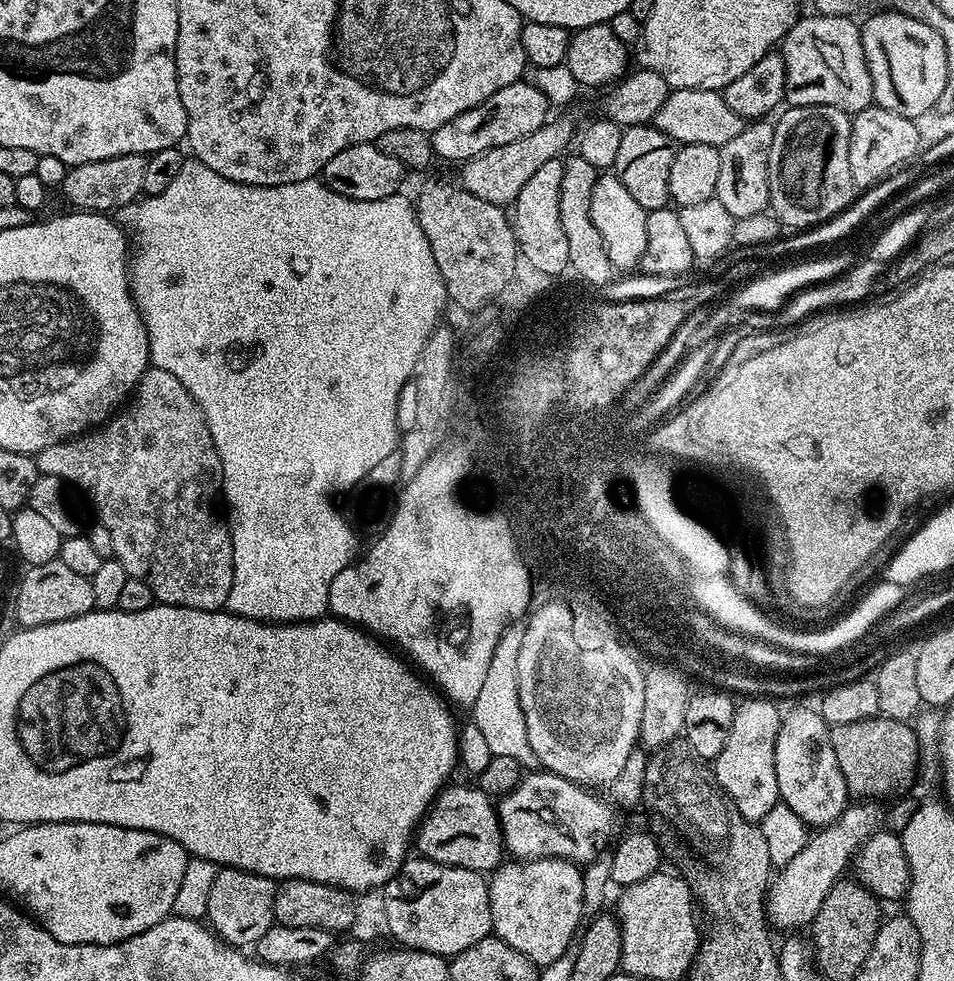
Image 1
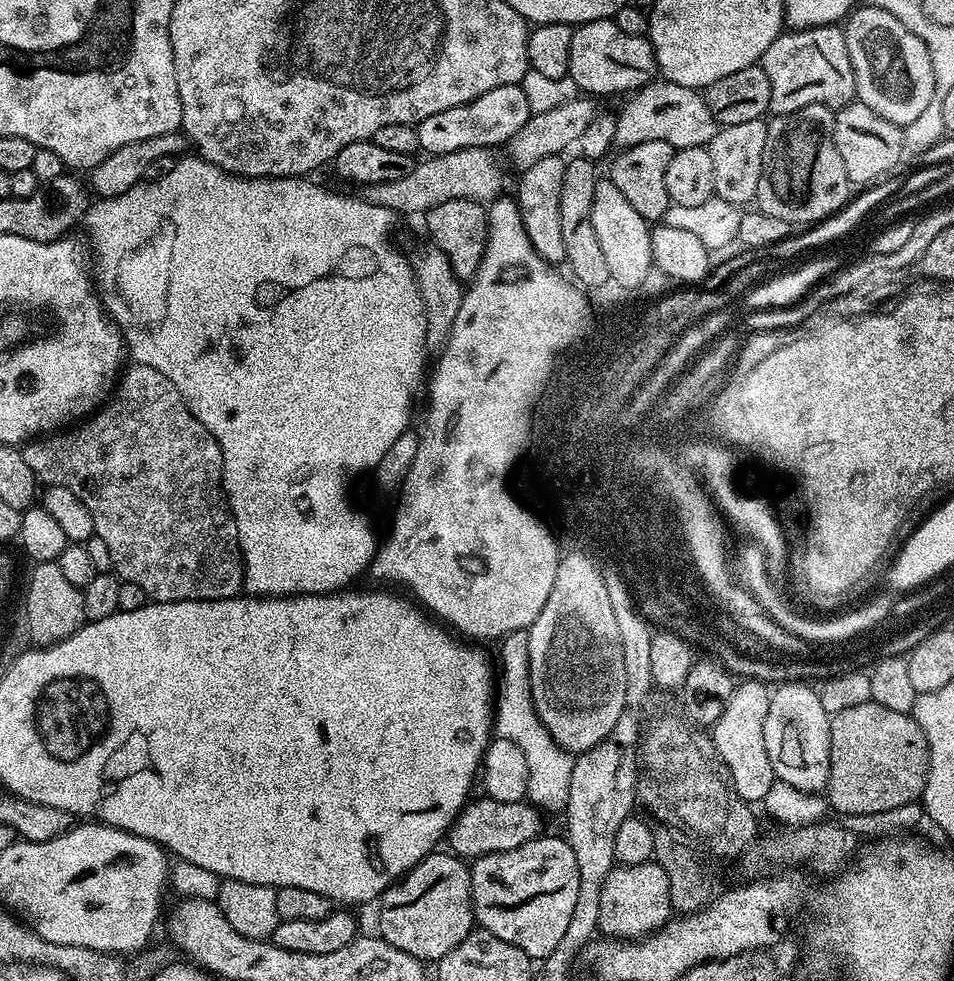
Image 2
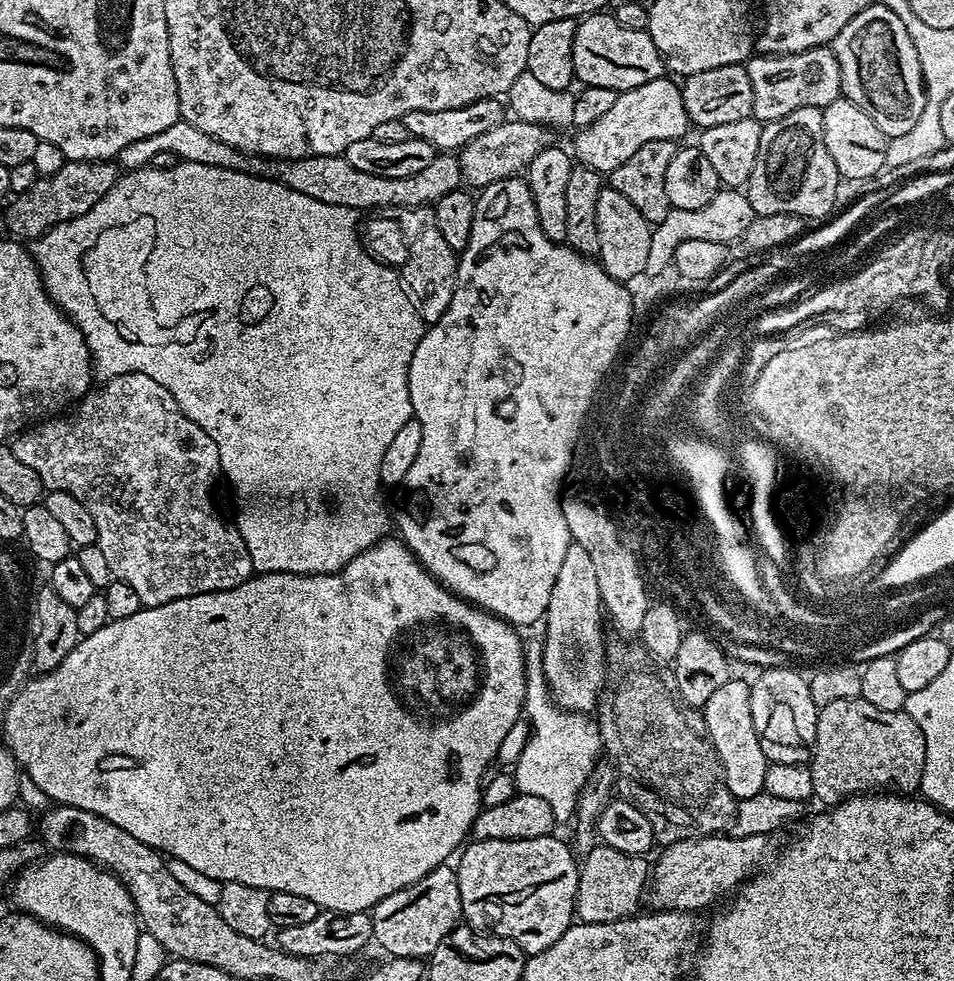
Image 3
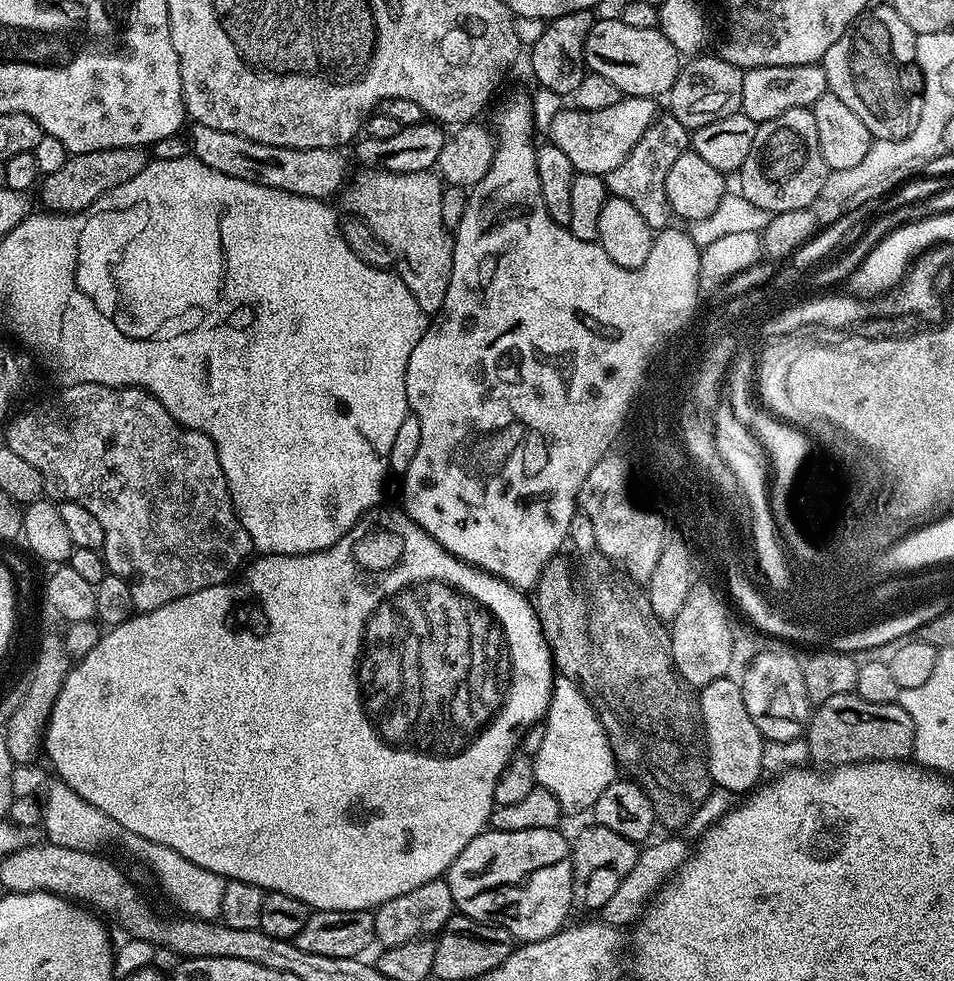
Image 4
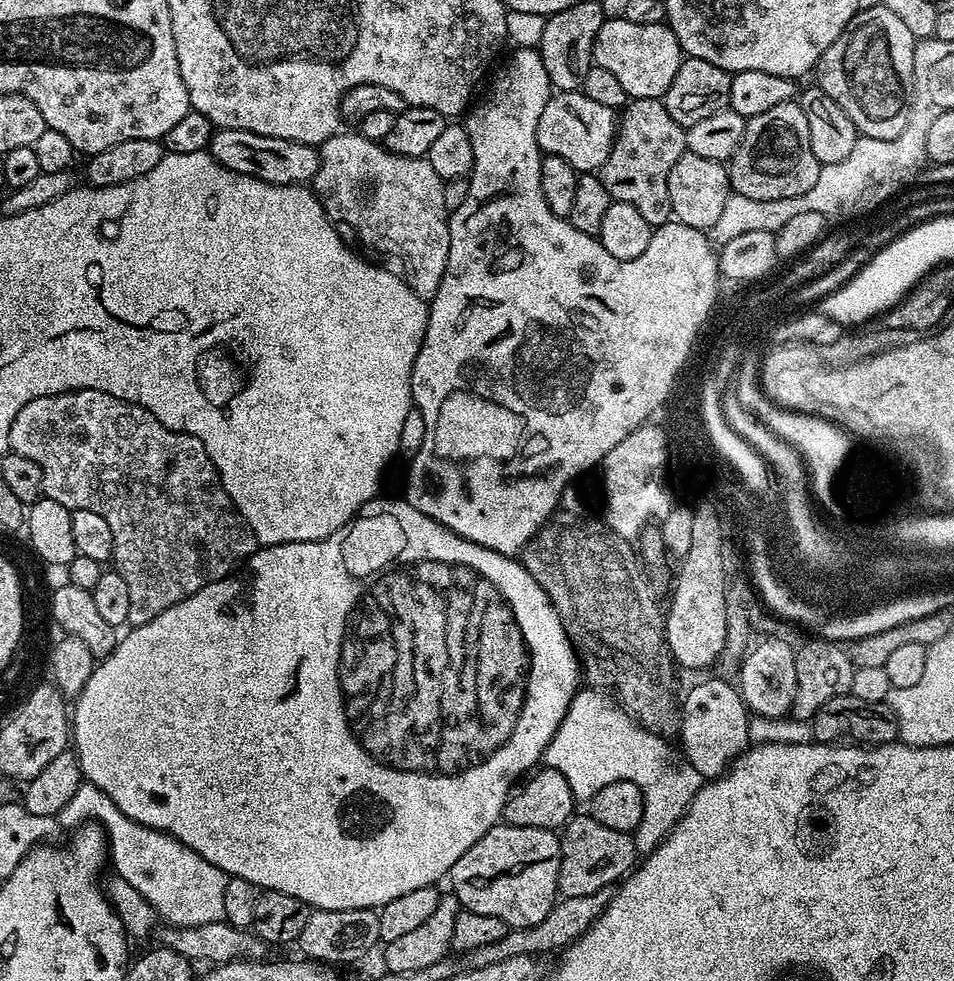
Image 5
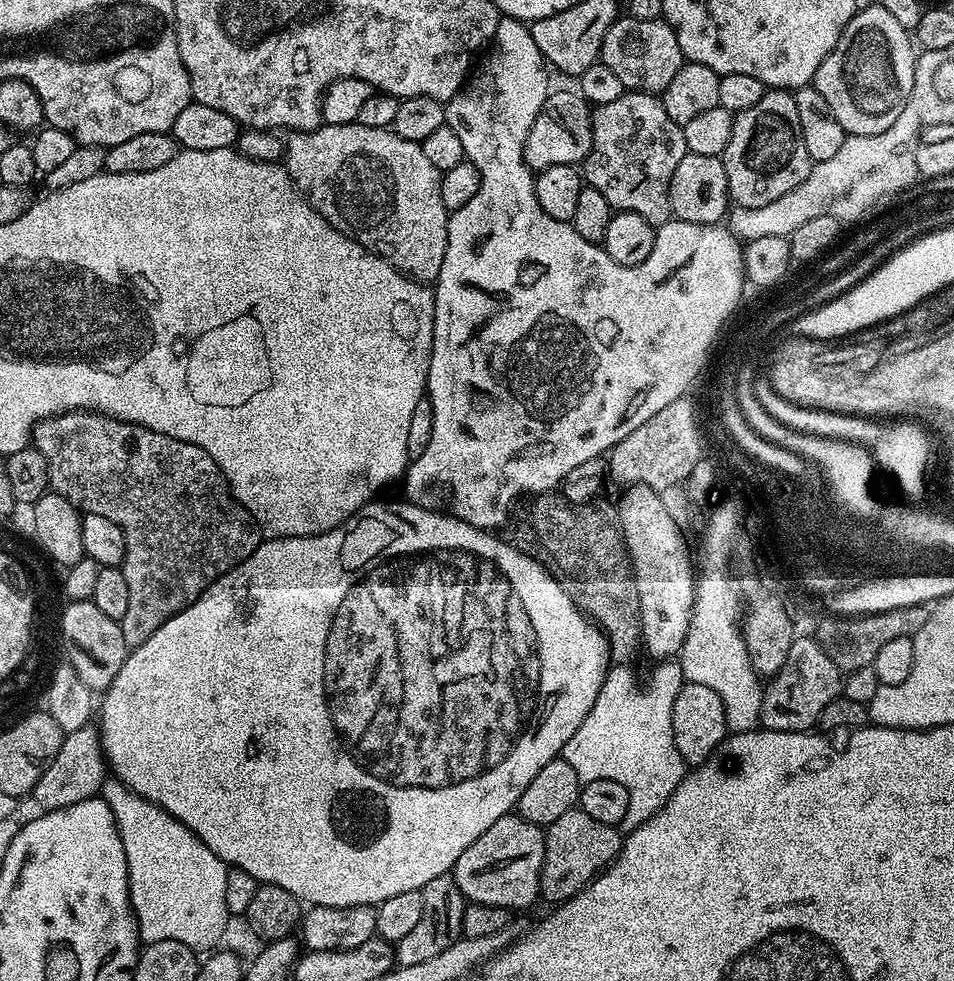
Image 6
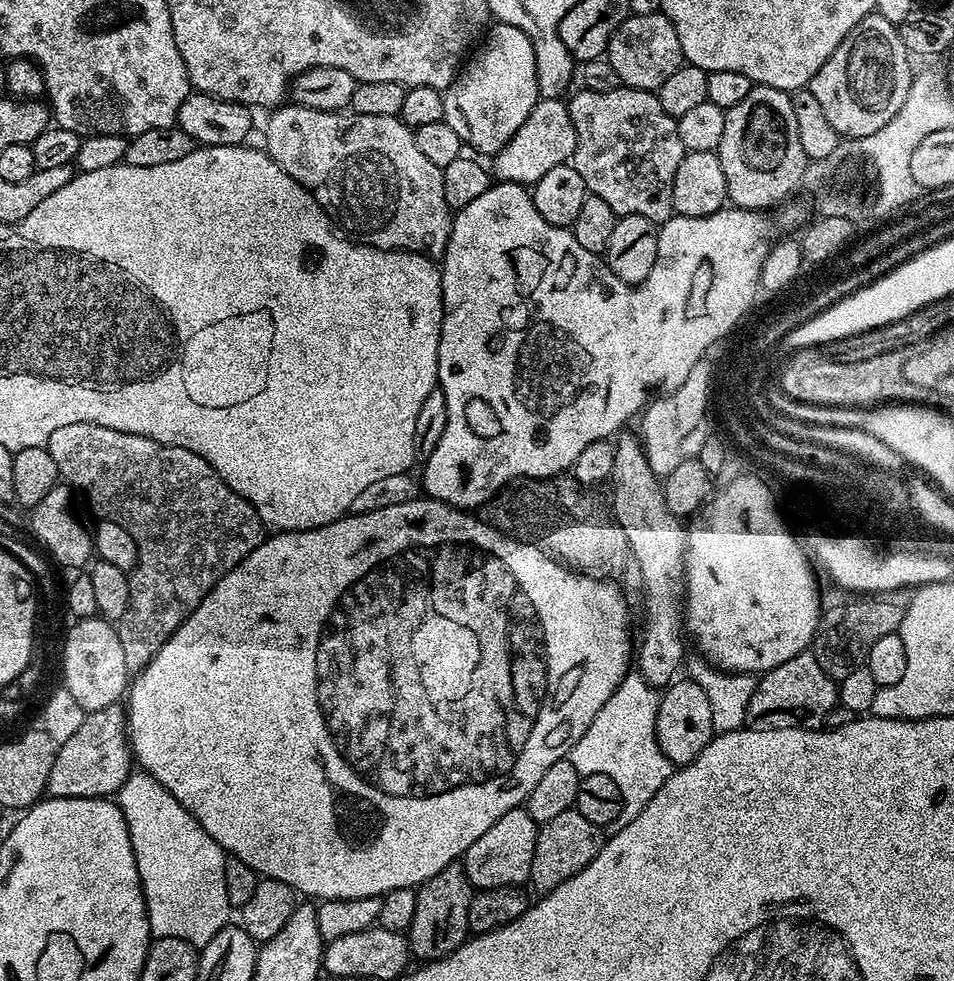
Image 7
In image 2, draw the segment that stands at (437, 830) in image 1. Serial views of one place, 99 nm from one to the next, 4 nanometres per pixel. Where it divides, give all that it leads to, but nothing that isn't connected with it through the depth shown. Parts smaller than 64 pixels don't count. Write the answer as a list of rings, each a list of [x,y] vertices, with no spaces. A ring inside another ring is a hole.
[[[473,799],[465,803],[456,815],[456,821],[448,827],[446,848],[452,855],[461,858],[475,858],[486,854],[498,854],[506,850],[514,850],[514,846],[522,846],[541,835],[539,816],[541,813],[531,803],[481,799],[476,801]]]

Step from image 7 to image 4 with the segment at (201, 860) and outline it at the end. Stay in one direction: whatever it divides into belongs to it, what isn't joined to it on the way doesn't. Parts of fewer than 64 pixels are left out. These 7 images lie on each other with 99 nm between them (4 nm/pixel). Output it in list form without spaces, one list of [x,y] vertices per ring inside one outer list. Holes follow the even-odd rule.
[[[39,763],[16,764],[12,770],[12,795],[31,796],[42,799],[40,819],[42,832],[47,843],[54,846],[66,846],[70,850],[82,850],[83,852],[96,852],[106,847],[107,844],[116,843],[118,847],[125,848],[134,859],[144,859],[150,867],[156,871],[160,884],[172,895],[172,900],[181,908],[183,915],[197,920],[216,920],[221,915],[225,879],[202,866],[194,866],[190,858],[182,858],[178,850],[170,850],[170,846],[155,844],[149,840],[144,841],[138,834],[118,826],[114,818],[102,814],[98,806],[90,806],[77,794],[77,792],[65,784],[59,778],[48,780],[49,773],[39,768]]]

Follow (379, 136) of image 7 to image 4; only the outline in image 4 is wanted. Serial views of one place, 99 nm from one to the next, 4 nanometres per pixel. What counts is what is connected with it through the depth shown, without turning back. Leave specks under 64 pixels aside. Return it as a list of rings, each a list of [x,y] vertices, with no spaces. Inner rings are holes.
[[[364,168],[343,189],[344,204],[389,248],[400,255],[398,274],[414,294],[418,306],[425,314],[440,311],[446,298],[446,286],[450,286],[450,270],[454,266],[454,236],[442,222],[442,194],[445,185],[435,171],[427,172],[383,172],[380,168]]]

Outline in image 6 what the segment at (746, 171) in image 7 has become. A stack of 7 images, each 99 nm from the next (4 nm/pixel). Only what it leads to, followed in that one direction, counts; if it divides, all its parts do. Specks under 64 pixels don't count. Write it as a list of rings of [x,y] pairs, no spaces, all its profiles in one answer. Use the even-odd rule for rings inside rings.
[[[768,90],[750,110],[735,113],[722,159],[731,203],[741,208],[766,206],[766,202],[775,202],[798,187],[810,174],[814,161],[802,142],[795,95],[788,90]]]

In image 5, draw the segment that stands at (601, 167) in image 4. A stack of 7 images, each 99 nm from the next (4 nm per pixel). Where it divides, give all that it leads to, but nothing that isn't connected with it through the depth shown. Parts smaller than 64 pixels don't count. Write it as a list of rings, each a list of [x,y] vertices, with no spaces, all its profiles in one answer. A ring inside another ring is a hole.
[[[583,91],[556,92],[546,102],[542,118],[538,118],[536,141],[541,153],[566,158],[578,174],[592,174],[606,162],[617,131],[618,116],[610,106],[593,102],[584,96]]]

